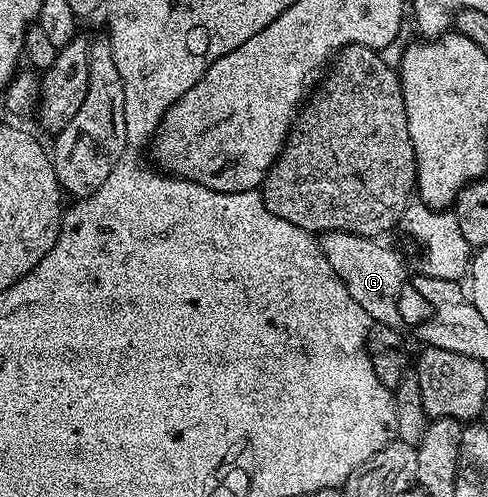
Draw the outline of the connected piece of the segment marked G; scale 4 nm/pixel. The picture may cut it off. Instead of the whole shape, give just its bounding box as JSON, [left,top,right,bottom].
[322,230,407,327]

